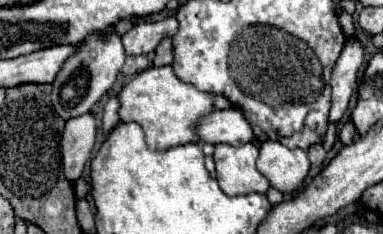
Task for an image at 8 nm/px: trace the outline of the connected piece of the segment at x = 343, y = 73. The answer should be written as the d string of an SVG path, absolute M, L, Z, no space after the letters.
M349 41L345 43L335 67L333 67L333 77L331 77L331 87L333 87L333 107L329 113L329 121L337 123L347 109L347 103L353 95L353 89L357 85L357 71L363 63L363 47L359 41Z

